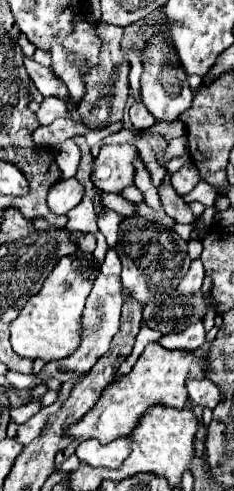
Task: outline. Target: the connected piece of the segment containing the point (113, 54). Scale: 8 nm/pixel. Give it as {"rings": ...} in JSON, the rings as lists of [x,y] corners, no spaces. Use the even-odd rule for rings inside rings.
{"rings":[[[111,24],[99,26],[99,40],[101,40],[101,52],[99,52],[101,74],[83,74],[85,96],[79,102],[79,110],[83,114],[81,120],[89,128],[105,128],[113,122],[119,122],[123,118],[123,110],[127,102],[127,98],[121,94],[129,94],[129,62],[123,58],[121,52],[123,28]]]}

